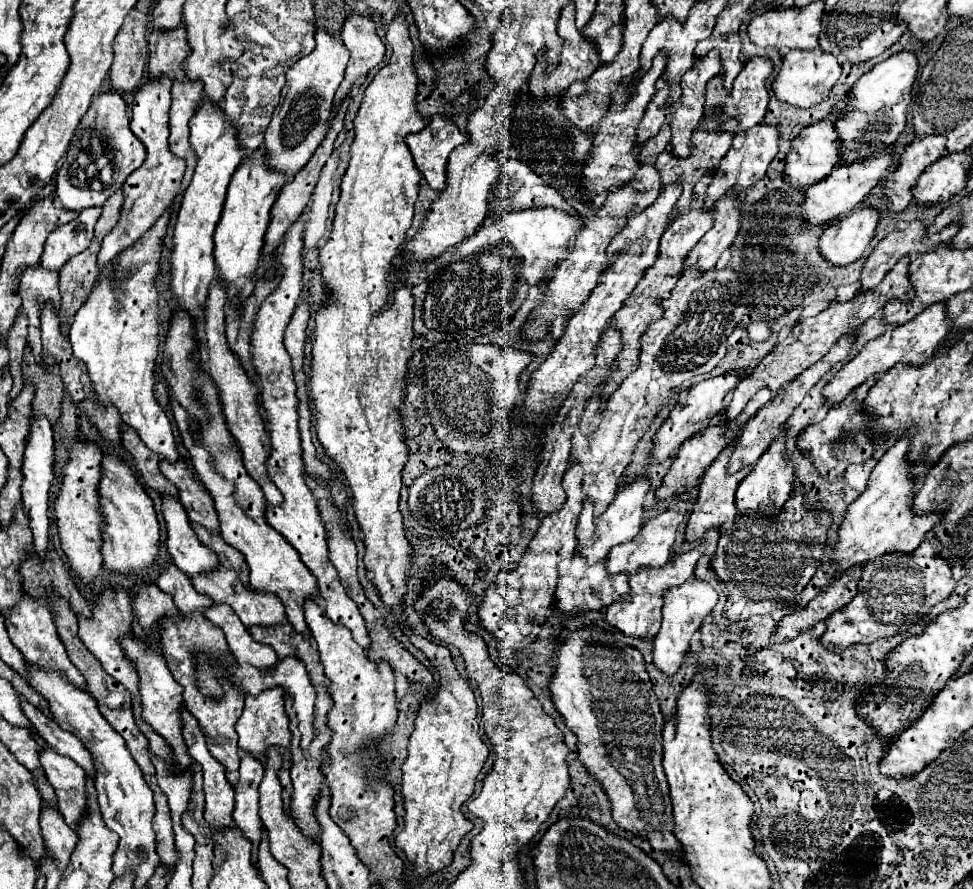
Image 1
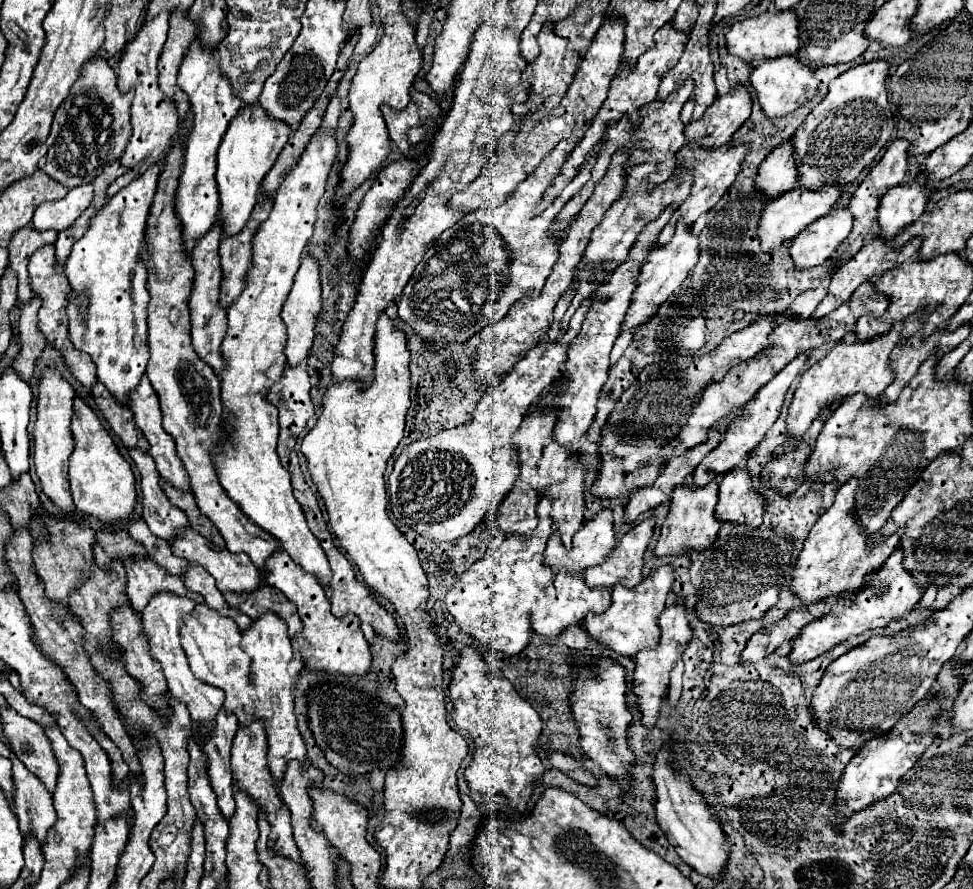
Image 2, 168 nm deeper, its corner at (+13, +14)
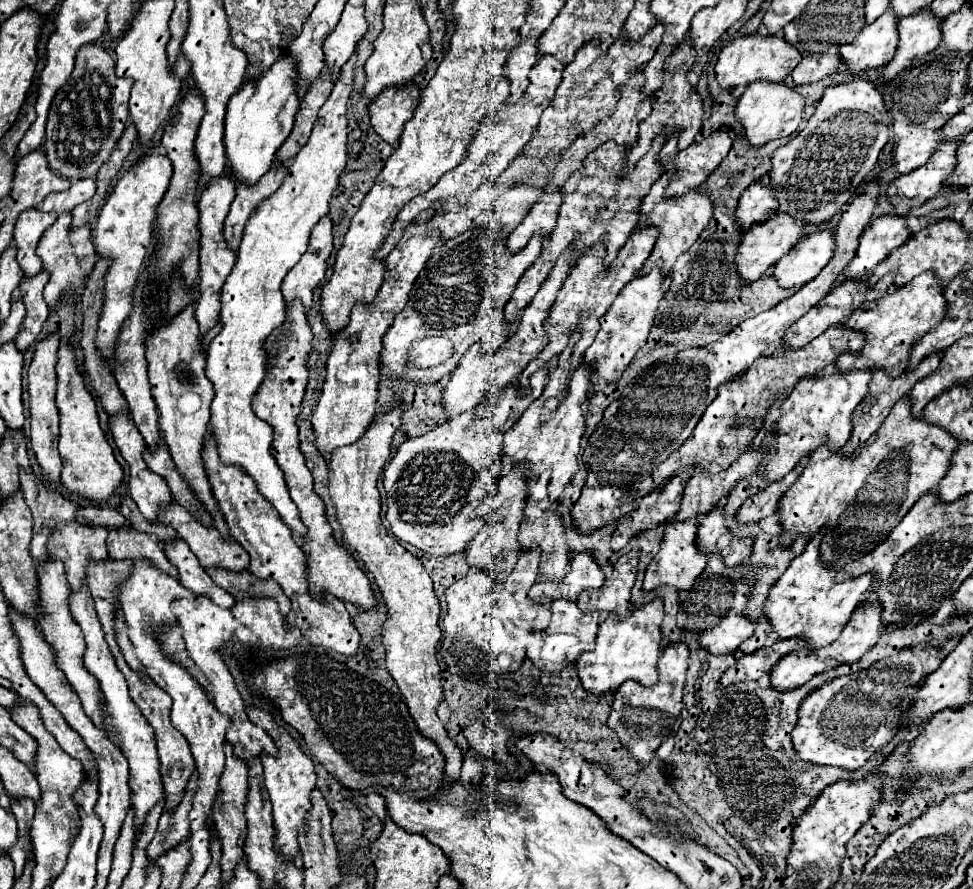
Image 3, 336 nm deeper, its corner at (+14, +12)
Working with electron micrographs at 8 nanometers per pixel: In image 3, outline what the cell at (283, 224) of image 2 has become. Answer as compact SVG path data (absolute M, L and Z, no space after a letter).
M336 82L330 98L320 108L308 144L290 162L288 174L284 176L280 188L268 200L264 200L264 204L260 204L260 212L248 220L236 264L222 288L222 330L206 350L206 374L210 376L216 392L212 400L210 438L216 442L220 462L226 466L238 466L242 472L246 472L256 482L258 492L276 508L282 522L298 540L306 538L306 528L300 520L296 504L290 498L284 472L270 452L274 436L272 426L254 414L252 398L258 392L268 368L268 352L264 342L286 320L280 284L306 252L312 228L328 214L328 202L338 186L338 176L346 166L346 102L350 92L352 84Z

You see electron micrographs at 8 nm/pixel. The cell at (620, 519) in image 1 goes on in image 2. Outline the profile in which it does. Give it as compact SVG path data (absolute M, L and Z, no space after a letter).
M601 510L593 520L585 522L581 526L581 530L573 536L573 548L565 550L565 546L561 544L557 532L549 538L547 542L547 550L545 550L545 566L553 568L555 572L563 572L563 574L583 574L589 566L597 566L601 564L601 560L605 560L609 556L609 552L615 546L615 532L613 532L613 512L611 510Z

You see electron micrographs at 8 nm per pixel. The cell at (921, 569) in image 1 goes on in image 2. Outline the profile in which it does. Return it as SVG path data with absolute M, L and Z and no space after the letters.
M897 548L889 556L889 560L881 566L881 570L871 572L871 576L865 580L863 590L857 592L853 600L849 600L849 598L837 600L827 616L815 620L811 624L807 624L801 630L799 638L793 640L793 650L789 652L791 664L809 662L809 660L825 654L833 646L845 642L851 636L863 634L865 630L871 630L871 628L883 628L883 626L887 626L893 620L905 618L911 612L911 608L921 600L921 596L923 596L925 590L919 588L917 582L915 582L915 578L909 572L903 570L901 562L903 562L903 550Z

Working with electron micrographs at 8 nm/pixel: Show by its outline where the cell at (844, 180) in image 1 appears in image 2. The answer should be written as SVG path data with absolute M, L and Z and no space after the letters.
M825 186L821 190L801 190L795 188L791 192L785 192L781 196L777 196L773 202L767 202L765 210L761 212L761 220L757 224L757 238L761 244L761 252L773 252L777 250L781 244L793 240L799 232L803 232L811 222L815 222L817 218L825 216L831 212L833 204L837 202L837 198L841 196L841 186Z

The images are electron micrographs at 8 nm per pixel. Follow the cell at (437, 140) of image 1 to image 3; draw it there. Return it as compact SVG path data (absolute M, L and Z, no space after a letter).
M406 84L406 88L386 88L374 102L368 104L372 128L388 144L396 144L404 124L414 116L418 102L420 90L414 84Z

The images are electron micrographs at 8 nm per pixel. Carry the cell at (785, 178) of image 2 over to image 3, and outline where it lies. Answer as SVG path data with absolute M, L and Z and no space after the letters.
M758 180L750 184L750 188L746 188L746 192L740 196L736 220L742 230L748 230L754 224L766 222L776 210L778 210L776 190L770 184L762 184Z

